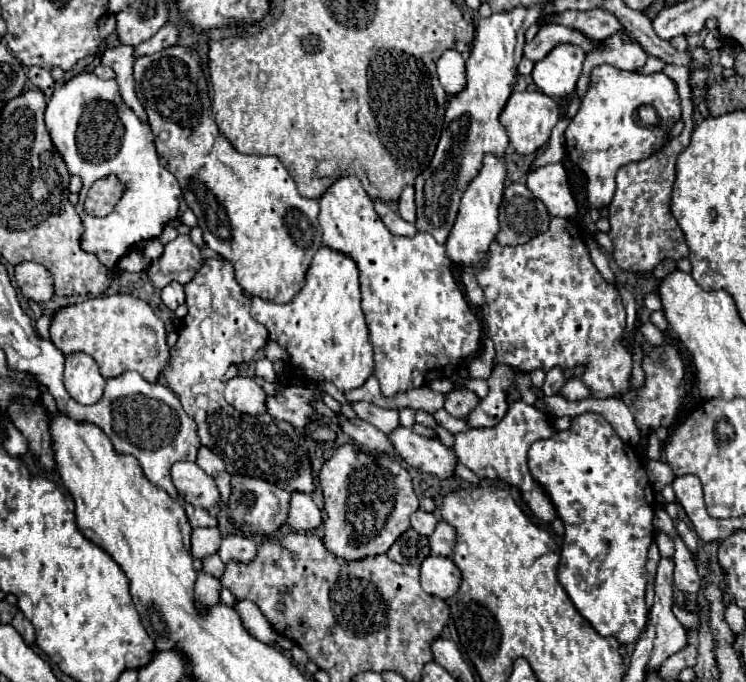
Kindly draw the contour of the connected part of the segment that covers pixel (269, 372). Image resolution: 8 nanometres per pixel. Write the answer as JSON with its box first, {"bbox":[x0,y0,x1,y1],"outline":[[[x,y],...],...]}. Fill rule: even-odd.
{"bbox":[255,357,277,381],"outline":[[[267,357],[259,359],[255,365],[257,365],[257,375],[259,375],[259,377],[263,377],[263,379],[267,379],[267,381],[275,381],[275,379],[277,379],[277,375],[275,375],[275,371],[273,371],[273,363],[271,363]]]}

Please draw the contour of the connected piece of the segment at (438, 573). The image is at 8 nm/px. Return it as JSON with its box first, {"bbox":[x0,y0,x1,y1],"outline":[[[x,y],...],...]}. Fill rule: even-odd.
{"bbox":[421,555,461,599],"outline":[[[429,555],[421,563],[421,587],[441,599],[449,599],[457,593],[461,573],[449,557]]]}

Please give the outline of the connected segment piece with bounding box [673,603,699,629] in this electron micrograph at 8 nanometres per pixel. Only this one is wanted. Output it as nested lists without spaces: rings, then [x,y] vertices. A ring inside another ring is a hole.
[[[673,603],[673,613],[675,613],[675,617],[677,617],[687,629],[698,629],[699,616],[695,615],[695,613],[685,613],[685,611],[679,609],[675,603]]]

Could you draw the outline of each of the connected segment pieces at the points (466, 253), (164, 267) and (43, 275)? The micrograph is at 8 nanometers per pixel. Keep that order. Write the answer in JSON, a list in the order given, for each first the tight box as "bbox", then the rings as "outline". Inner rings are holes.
[{"bbox":[445,153,507,265],"outline":[[[487,153],[483,157],[483,165],[477,173],[477,177],[469,183],[467,191],[461,197],[461,205],[459,205],[459,213],[455,219],[455,225],[449,233],[449,239],[445,243],[447,247],[447,257],[457,263],[457,265],[477,265],[483,255],[489,249],[489,243],[495,239],[497,231],[499,231],[499,205],[503,199],[503,191],[505,191],[505,179],[507,179],[507,159],[497,157],[495,153]]]},{"bbox":[149,235,203,289],"outline":[[[179,235],[175,241],[165,245],[165,251],[159,261],[155,261],[149,269],[149,281],[163,289],[171,281],[181,285],[189,283],[203,265],[203,257],[199,247],[191,241],[189,235]]]},{"bbox":[15,263,53,303],"outline":[[[35,263],[15,265],[15,283],[21,295],[35,303],[45,303],[53,297],[53,281],[49,273]]]}]

